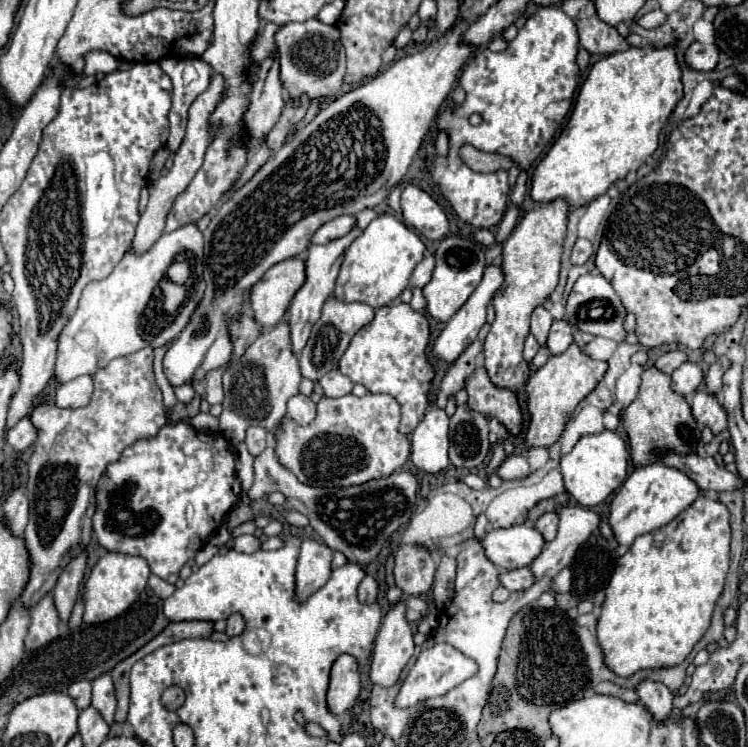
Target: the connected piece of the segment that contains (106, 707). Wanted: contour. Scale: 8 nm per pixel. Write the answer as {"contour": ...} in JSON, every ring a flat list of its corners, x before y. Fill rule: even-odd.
{"contour":[[102,673,92,683,92,705,102,711,104,719,108,723,114,723,114,711,116,711,116,695,114,695,114,683,110,673]]}

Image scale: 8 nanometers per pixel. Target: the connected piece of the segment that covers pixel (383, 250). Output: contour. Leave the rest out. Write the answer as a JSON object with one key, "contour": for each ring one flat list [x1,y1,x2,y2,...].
{"contour":[[378,215,348,247,334,297,340,301,360,301,374,309,390,305,408,287,414,267,424,257,424,249,422,239,394,215]]}

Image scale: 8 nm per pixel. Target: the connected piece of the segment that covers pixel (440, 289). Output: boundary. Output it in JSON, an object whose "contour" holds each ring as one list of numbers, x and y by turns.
{"contour":[[446,237,436,249,436,267,432,273,432,279,424,285,424,297,426,297,426,311,432,319,446,323,452,319,452,315,468,301,468,297,474,293,478,283,482,281,482,273,486,269,484,249,480,243,464,237]]}

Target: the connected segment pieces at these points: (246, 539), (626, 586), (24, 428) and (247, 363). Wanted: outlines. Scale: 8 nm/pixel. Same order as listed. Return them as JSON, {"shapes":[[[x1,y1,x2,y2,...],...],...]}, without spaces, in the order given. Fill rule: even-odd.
{"shapes":[[[242,535,234,541,234,551,240,551,240,553,254,553,260,549,260,541,254,537,254,535]],[[700,495,686,511,668,525,636,537,626,555,616,563,614,575,606,587,602,615,596,635,604,653,606,667,618,677,630,677,636,671,674,667,686,659,692,647,702,639,710,625,712,609,722,593,730,561,730,513,718,499]],[[28,417,20,419,16,425,12,425,6,431,6,443,14,449,14,451,24,451,28,449,32,443,36,441,36,429,30,423]],[[284,319,274,329,262,331,240,359,228,363,222,375,224,401,220,415,220,433,232,445,244,441,246,429,252,425,260,425,266,431,274,433,278,419,286,415,286,401,290,395,298,393,300,381,302,375,298,369,298,355,292,351,290,325]]]}

